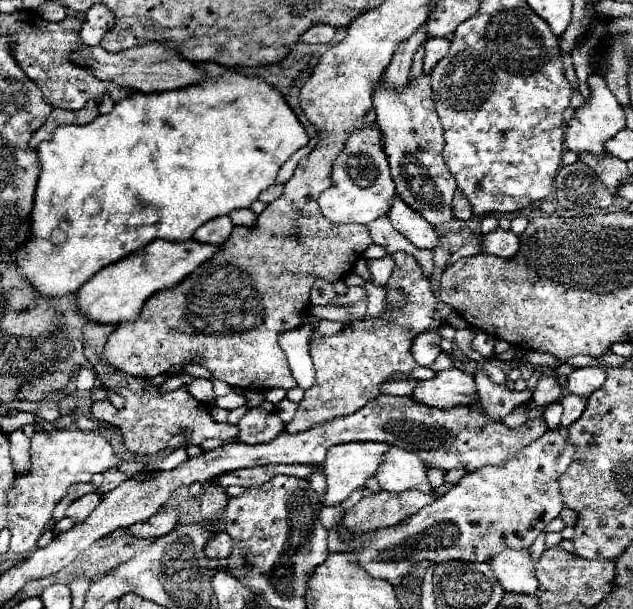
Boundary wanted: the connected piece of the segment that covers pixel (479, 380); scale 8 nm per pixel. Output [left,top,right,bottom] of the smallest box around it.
[476,373,532,423]

